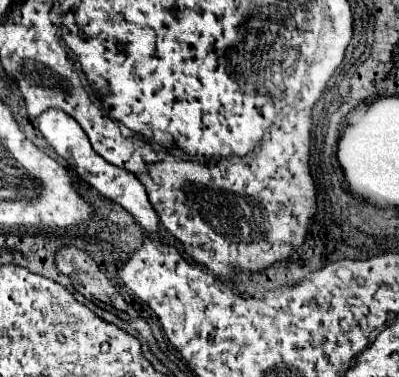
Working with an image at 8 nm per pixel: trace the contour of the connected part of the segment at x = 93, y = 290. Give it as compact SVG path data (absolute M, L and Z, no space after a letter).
M66 247L56 255L56 267L60 273L68 275L72 279L72 285L76 291L80 291L84 297L94 297L102 303L112 303L118 311L130 309L126 301L122 301L118 289L106 279L106 275L100 271L98 263L84 251L76 247Z

